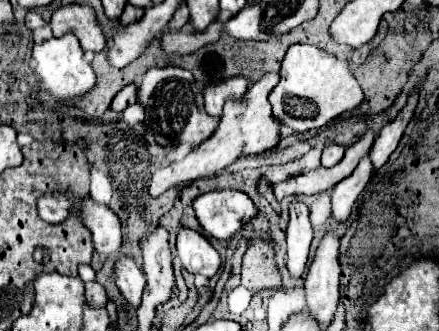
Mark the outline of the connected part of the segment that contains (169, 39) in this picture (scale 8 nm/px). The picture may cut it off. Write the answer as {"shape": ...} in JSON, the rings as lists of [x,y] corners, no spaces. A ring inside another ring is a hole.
{"shape":[[[214,20],[204,32],[198,32],[190,22],[186,22],[176,32],[168,30],[162,34],[162,48],[166,54],[192,54],[202,46],[220,40],[222,32],[224,24],[218,20]]]}

